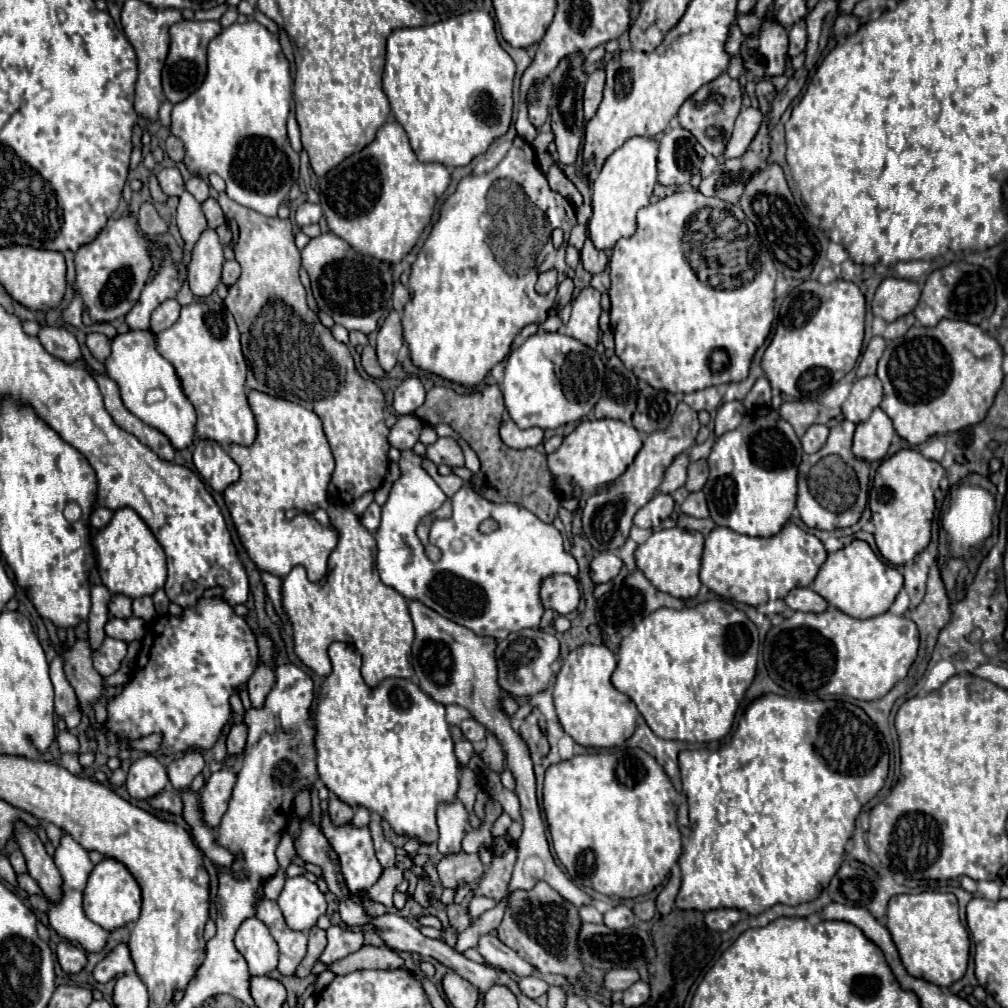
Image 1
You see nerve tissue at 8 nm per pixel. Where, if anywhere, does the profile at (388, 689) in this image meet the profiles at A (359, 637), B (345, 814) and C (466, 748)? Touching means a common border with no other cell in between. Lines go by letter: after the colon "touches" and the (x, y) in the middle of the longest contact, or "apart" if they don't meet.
A: touches (360, 664)
B: touches (343, 800)
C: touches (455, 754)

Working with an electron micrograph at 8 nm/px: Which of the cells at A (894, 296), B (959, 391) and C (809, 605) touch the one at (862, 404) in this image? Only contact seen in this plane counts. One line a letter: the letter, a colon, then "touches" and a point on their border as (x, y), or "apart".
A: apart
B: touches (882, 389)
C: apart

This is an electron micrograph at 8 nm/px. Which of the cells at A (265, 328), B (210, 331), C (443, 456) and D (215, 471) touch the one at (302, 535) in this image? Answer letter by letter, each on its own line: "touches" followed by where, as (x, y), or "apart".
A: touches (322, 428)
B: touches (255, 423)
C: apart
D: touches (236, 464)

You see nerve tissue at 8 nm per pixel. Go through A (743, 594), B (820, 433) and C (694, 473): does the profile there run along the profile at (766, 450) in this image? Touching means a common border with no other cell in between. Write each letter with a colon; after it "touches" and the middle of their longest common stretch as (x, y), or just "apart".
A: touches (752, 535)
B: touches (801, 445)
C: touches (708, 474)

